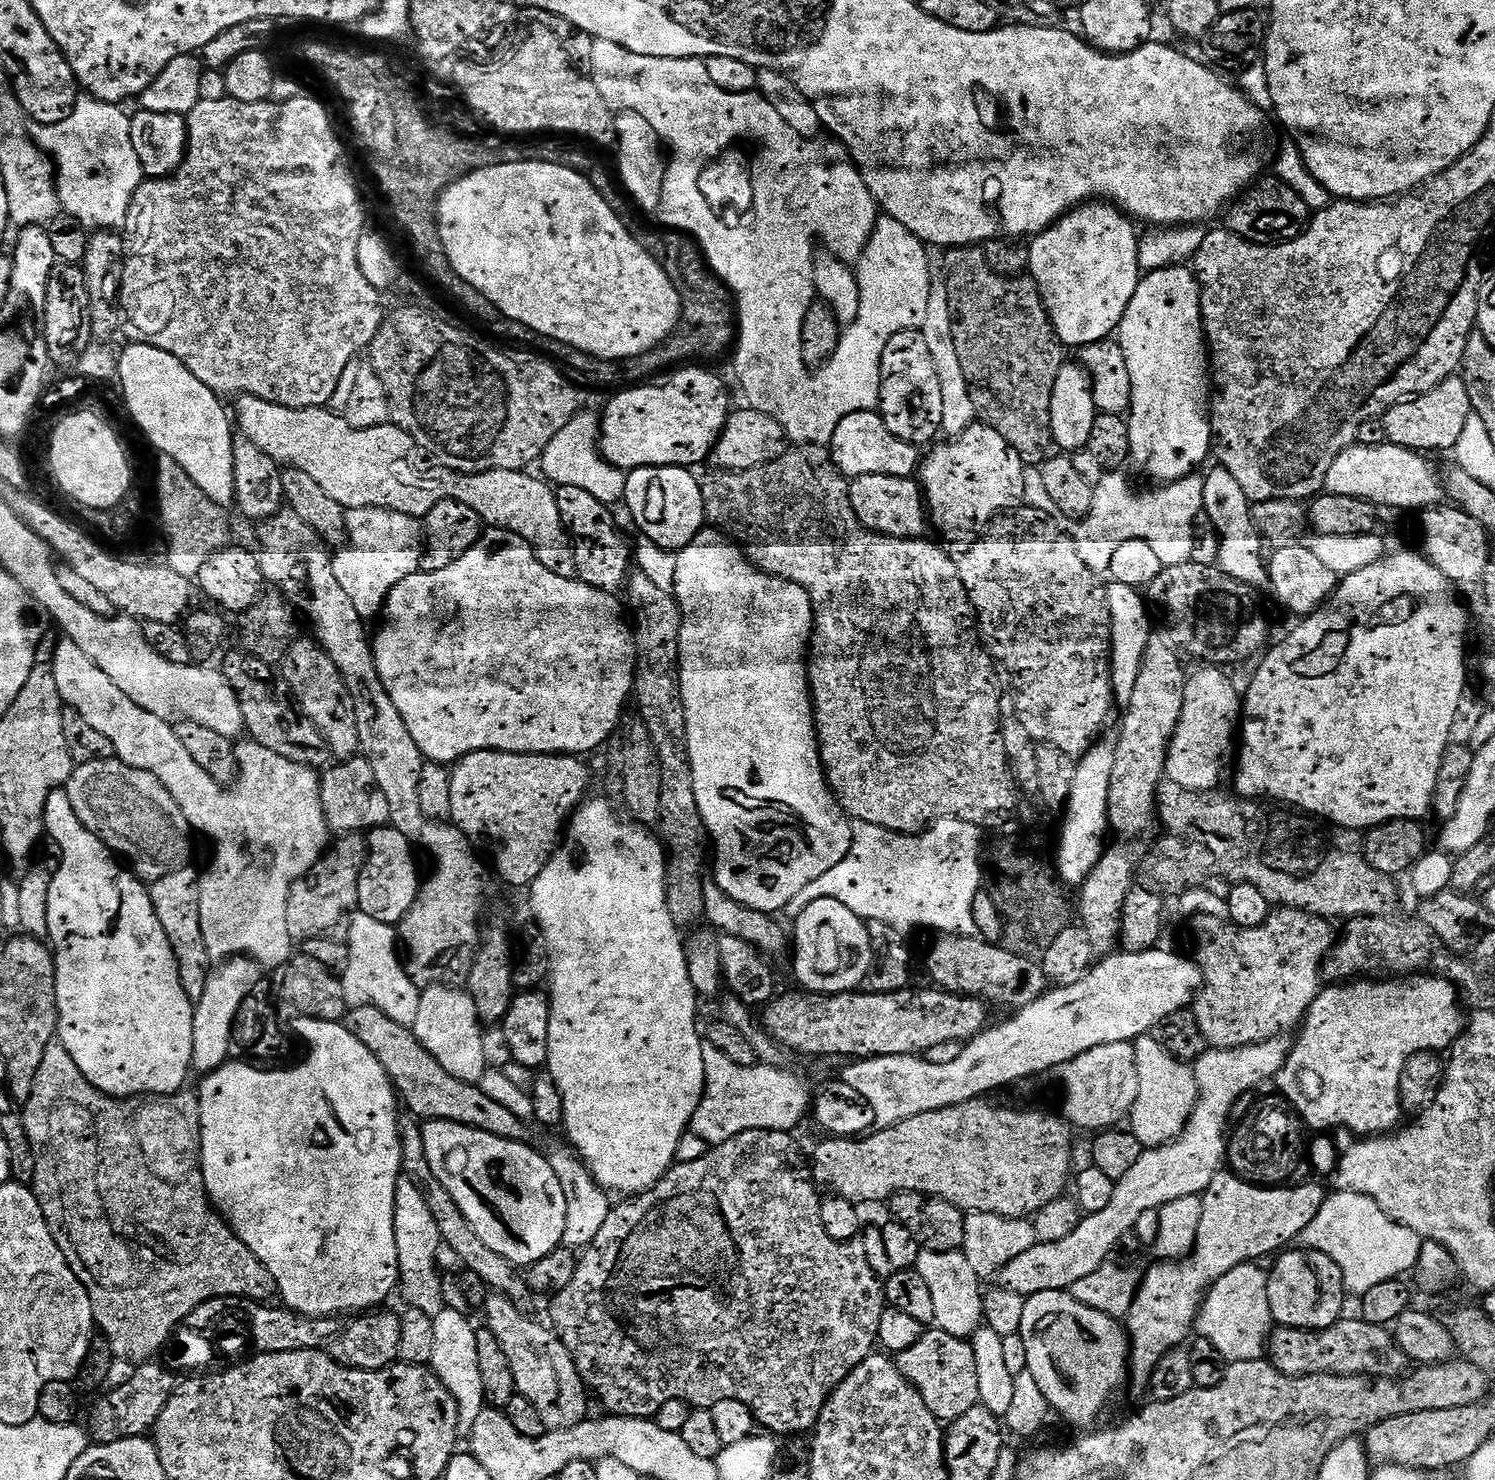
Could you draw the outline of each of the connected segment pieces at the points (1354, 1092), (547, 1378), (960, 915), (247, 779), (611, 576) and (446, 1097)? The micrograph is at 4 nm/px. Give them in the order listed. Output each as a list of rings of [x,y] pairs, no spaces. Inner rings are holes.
[[[1420,974],[1415,977],[1416,984],[1411,984],[1411,979],[1404,978],[1360,978],[1355,982],[1340,982],[1335,986],[1325,987],[1316,995],[1316,1001],[1308,1008],[1308,1015],[1304,1017],[1303,1027],[1299,1029],[1300,1037],[1296,1040],[1296,1045],[1291,1045],[1288,1053],[1288,1060],[1284,1064],[1286,1070],[1284,1076],[1280,1076],[1280,1084],[1284,1084],[1287,1096],[1292,1096],[1295,1104],[1300,1104],[1300,1112],[1304,1112],[1304,1116],[1308,1116],[1308,1120],[1312,1120],[1312,1124],[1317,1124],[1319,1128],[1329,1128],[1331,1124],[1340,1124],[1345,1133],[1355,1135],[1360,1138],[1368,1138],[1373,1134],[1386,1134],[1391,1131],[1388,1122],[1395,1123],[1397,1121],[1398,1101],[1395,1095],[1395,1078],[1400,1073],[1401,1067],[1405,1065],[1405,1057],[1409,1057],[1412,1052],[1419,1049],[1427,1049],[1429,1046],[1446,1046],[1451,1048],[1455,1044],[1459,1036],[1463,1036],[1466,1031],[1466,1012],[1460,1009],[1460,1000],[1456,985],[1451,984],[1447,978],[1441,978],[1435,974],[1424,976]]]
[[[489,1294],[482,1309],[483,1323],[502,1342],[502,1351],[510,1362],[519,1395],[534,1402],[545,1429],[566,1429],[589,1419],[588,1396],[584,1379],[578,1374],[571,1354],[560,1337],[547,1323],[539,1324],[528,1317],[523,1308],[514,1306],[510,1298]]]
[[[937,820],[931,828],[914,836],[901,836],[897,832],[887,832],[873,824],[857,823],[854,828],[852,845],[842,862],[822,878],[810,882],[803,890],[786,902],[783,915],[789,921],[796,921],[810,906],[810,902],[818,902],[818,898],[834,898],[846,906],[855,916],[867,922],[886,922],[886,926],[894,926],[899,932],[911,933],[911,928],[929,928],[932,934],[950,936],[971,936],[976,932],[974,926],[974,898],[982,891],[982,873],[980,871],[981,829],[975,828],[965,820]]]
[[[67,642],[61,644],[51,666],[54,682],[58,682],[65,705],[78,710],[78,714],[82,714],[82,718],[86,718],[94,730],[106,734],[106,738],[114,742],[114,750],[123,764],[154,774],[154,778],[158,778],[158,782],[170,790],[174,802],[178,802],[193,829],[212,843],[212,857],[200,872],[200,925],[209,961],[247,958],[255,960],[264,970],[283,969],[294,956],[294,941],[286,922],[290,890],[294,882],[301,880],[319,862],[330,844],[330,829],[320,797],[317,769],[298,766],[296,762],[289,762],[274,754],[274,750],[266,750],[266,746],[255,742],[237,743],[236,760],[240,763],[240,774],[236,777],[235,785],[225,786],[214,782],[214,778],[210,778],[210,774],[206,774],[206,770],[202,770],[202,766],[198,766],[190,754],[186,754],[182,742],[178,742],[175,727],[169,721],[142,710],[142,706],[126,698],[126,694],[122,694],[112,679],[98,670],[98,666],[94,666],[94,662],[90,662],[90,658],[78,650],[78,646]]]
[[[559,486],[555,493],[558,514],[562,514],[564,531],[572,542],[577,577],[584,584],[603,592],[619,593],[619,588],[621,591],[627,585],[633,571],[634,552],[630,546],[628,549],[628,540],[620,533],[620,528],[612,517],[613,509],[598,502],[598,498],[586,494],[586,490],[578,490],[578,486]]]
[[[352,1008],[346,1016],[346,1027],[378,1062],[382,1062],[382,1070],[392,1080],[396,1095],[402,1101],[403,1107],[409,1108],[411,1115],[417,1121],[445,1120],[462,1126],[470,1126],[482,1130],[486,1134],[494,1134],[507,1140],[527,1141],[529,1125],[525,1121],[514,1118],[506,1106],[494,1102],[475,1084],[464,1084],[452,1074],[446,1074],[438,1063],[438,1058],[430,1054],[418,1042],[407,1024],[394,1022],[394,1018],[386,1018],[386,1014],[377,1008]]]

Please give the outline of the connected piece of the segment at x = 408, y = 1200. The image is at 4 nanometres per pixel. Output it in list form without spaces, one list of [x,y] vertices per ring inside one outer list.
[[[403,1175],[396,1187],[394,1238],[398,1242],[399,1295],[404,1295],[408,1308],[417,1308],[422,1310],[422,1314],[430,1314],[433,1318],[439,1317],[439,1312],[445,1311],[442,1276],[441,1273],[436,1273],[436,1259],[442,1253],[442,1241],[438,1226],[426,1206],[426,1198],[422,1198],[422,1190],[418,1190],[418,1186],[414,1186],[414,1182]]]

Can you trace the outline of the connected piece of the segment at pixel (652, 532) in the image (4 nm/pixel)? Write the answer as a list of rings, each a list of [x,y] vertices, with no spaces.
[[[633,468],[627,473],[623,503],[628,504],[633,522],[640,527],[639,535],[668,552],[679,552],[706,524],[701,481],[692,474],[686,468]]]

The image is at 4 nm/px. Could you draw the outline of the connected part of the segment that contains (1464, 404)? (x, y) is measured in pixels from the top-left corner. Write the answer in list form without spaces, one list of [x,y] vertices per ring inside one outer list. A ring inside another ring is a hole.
[[[1454,375],[1434,386],[1434,390],[1396,404],[1384,413],[1382,419],[1386,426],[1387,443],[1409,448],[1411,452],[1429,454],[1428,452],[1451,453],[1463,438],[1463,432],[1467,430],[1473,416],[1466,382],[1459,375]]]

